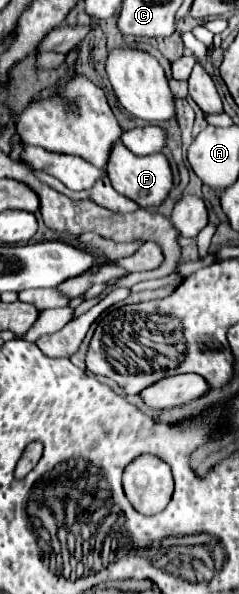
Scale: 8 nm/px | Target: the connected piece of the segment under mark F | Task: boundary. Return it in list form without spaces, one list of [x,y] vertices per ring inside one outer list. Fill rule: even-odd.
[[[117,142],[115,148],[111,148],[111,156],[109,156],[109,162],[105,166],[105,172],[107,172],[109,180],[111,180],[111,186],[119,194],[135,200],[143,208],[159,206],[167,198],[167,194],[169,194],[169,190],[173,186],[171,168],[169,168],[169,162],[165,160],[163,154],[151,154],[151,156],[141,158],[141,156],[135,156],[121,142]]]

